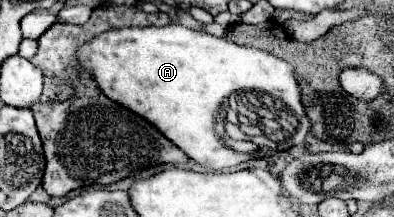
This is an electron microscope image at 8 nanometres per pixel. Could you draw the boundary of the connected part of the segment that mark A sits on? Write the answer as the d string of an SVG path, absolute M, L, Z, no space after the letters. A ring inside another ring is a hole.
M170 23L164 27L108 29L84 43L82 49L76 49L76 59L80 69L90 73L110 101L144 117L190 159L212 171L228 171L242 161L286 151L302 143L310 133L310 121L300 101L294 69L286 61L256 47L242 47L228 39Z

